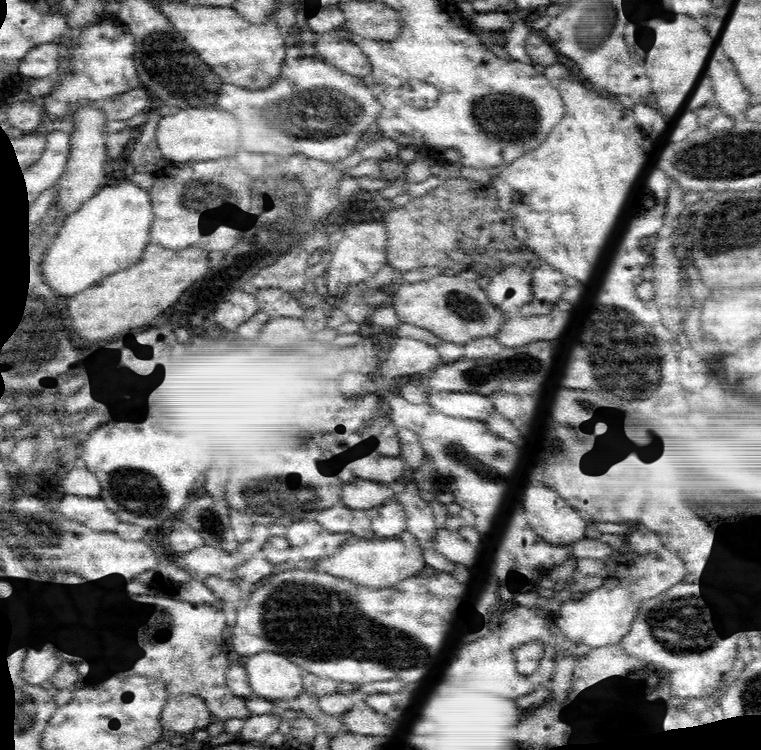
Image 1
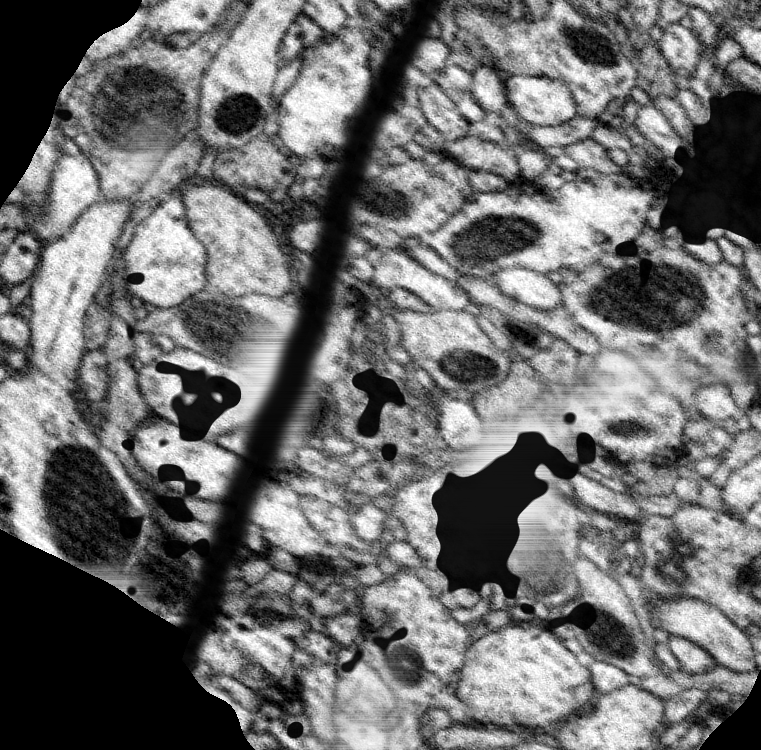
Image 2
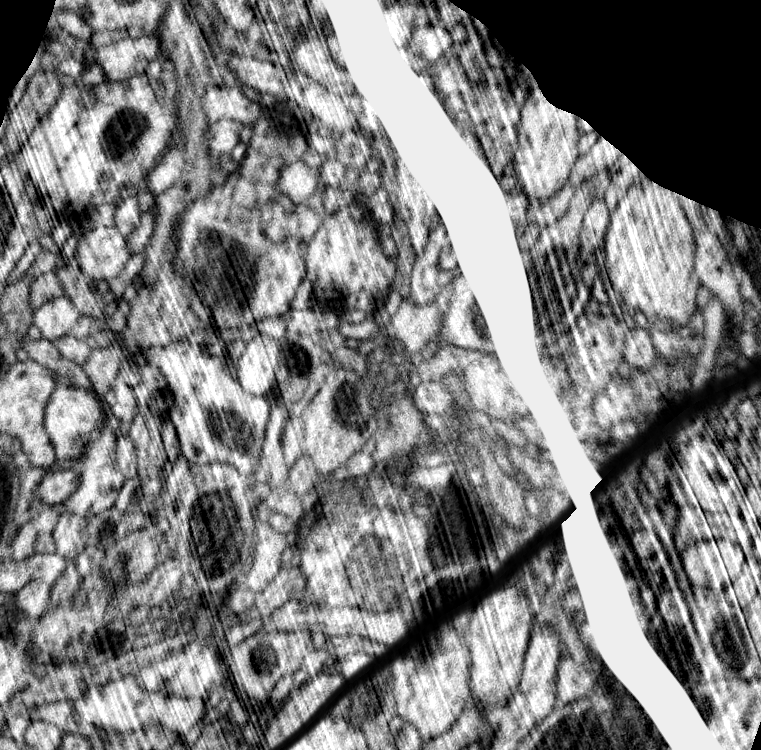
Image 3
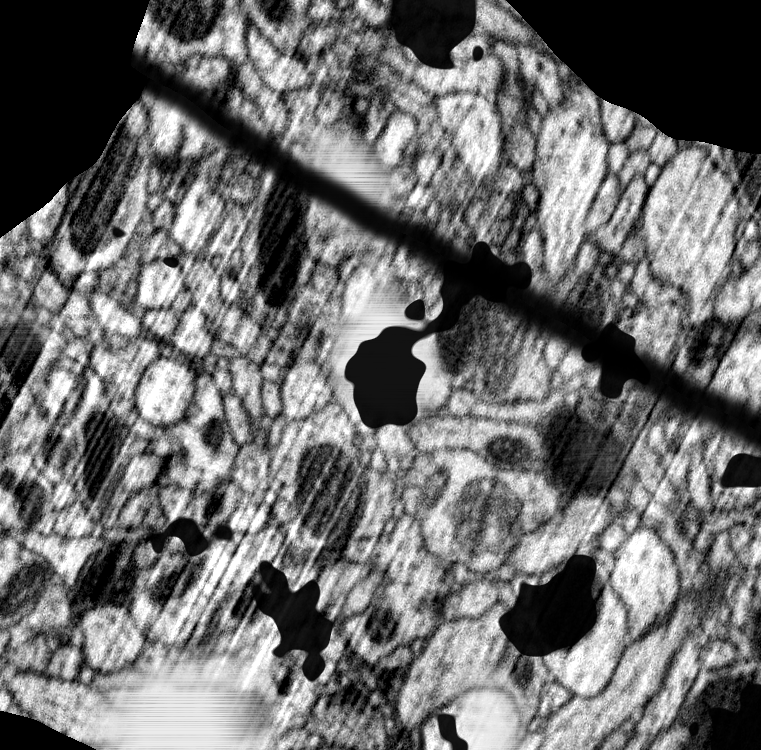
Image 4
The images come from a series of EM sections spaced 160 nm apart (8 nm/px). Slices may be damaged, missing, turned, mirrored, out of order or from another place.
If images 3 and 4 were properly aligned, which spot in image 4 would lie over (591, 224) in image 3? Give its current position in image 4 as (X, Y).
(623, 224)

